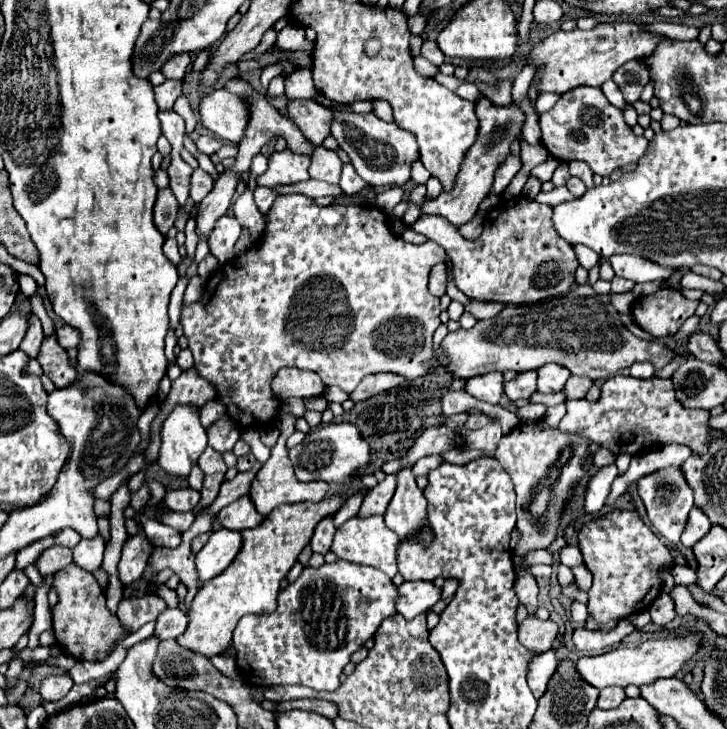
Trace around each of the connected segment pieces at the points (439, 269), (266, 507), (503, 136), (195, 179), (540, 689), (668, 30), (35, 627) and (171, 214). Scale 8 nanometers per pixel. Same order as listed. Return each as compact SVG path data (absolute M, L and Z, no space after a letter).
M438 263L430 271L430 283L428 283L428 289L432 295L436 295L438 299L446 293L446 265L444 263Z
M280 413L278 415L278 429L280 429L280 439L278 439L278 445L272 449L272 455L270 459L262 465L262 469L258 471L256 479L252 481L252 487L250 487L250 499L256 507L256 511L260 515L268 515L274 507L278 507L280 503L300 503L300 501L322 501L328 493L328 483L324 481L312 481L312 483L302 483L294 477L294 469L292 469L292 463L288 459L288 449L286 449L286 439L294 433L294 423L296 423L296 417L292 415L286 415L286 413Z
M482 99L476 103L476 115L480 119L480 131L478 131L478 139L472 145L472 149L468 151L464 165L458 173L456 179L456 187L446 193L442 191L438 195L438 199L426 199L422 205L422 213L434 213L434 215L442 215L446 217L456 229L464 223L468 223L476 211L478 211L478 203L482 201L482 197L488 195L488 189L494 181L494 171L500 165L500 161L506 159L506 155L510 153L510 141L518 137L518 133L522 131L522 125L526 121L522 109L512 103L510 107L496 107L492 105L488 99Z
M200 167L194 171L190 183L192 183L190 197L192 197L196 203L200 203L200 201L212 191L212 187L214 187L214 179L212 179L204 169L200 169Z
M546 651L542 655L538 655L534 661L532 661L532 669L530 669L530 677L528 677L528 685L534 693L536 699L540 699L546 689L548 689L548 681L552 677L552 673L556 671L556 653L554 651Z
M666 22L648 24L646 25L646 28L653 33L681 41L696 39L700 31L696 27Z
M53 575L45 576L45 582L36 589L34 620L29 632L28 647L38 647L38 637L53 626L52 610L48 603L48 590L53 587Z
M160 189L154 205L154 223L162 235L166 235L168 229L174 225L176 213L178 213L178 203L174 193L170 189Z

